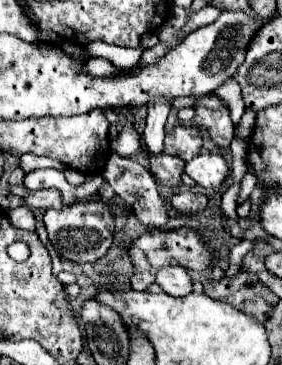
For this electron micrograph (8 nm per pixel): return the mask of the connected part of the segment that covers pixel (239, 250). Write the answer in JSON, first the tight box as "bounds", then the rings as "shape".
{"bounds":[230,240,254,274],"shape":[[[242,240],[240,244],[236,244],[236,246],[230,250],[230,268],[234,270],[234,274],[240,270],[242,258],[244,258],[246,252],[252,248],[252,244],[254,244],[254,242],[250,242],[250,240]]]}

